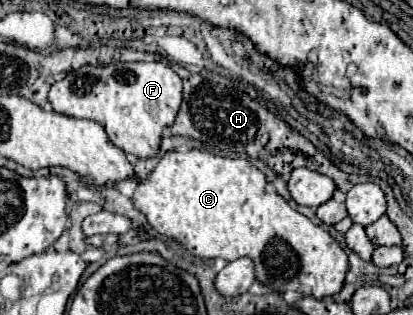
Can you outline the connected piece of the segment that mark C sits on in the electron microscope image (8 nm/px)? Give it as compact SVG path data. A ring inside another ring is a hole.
M200 148L188 152L168 150L148 178L140 180L132 204L148 218L156 232L174 238L200 258L226 258L232 262L240 256L250 256L256 264L258 282L270 284L276 292L298 290L314 298L338 294L348 272L346 252L328 230L290 208L278 192L266 192L266 184L264 172L246 158L224 158Z

